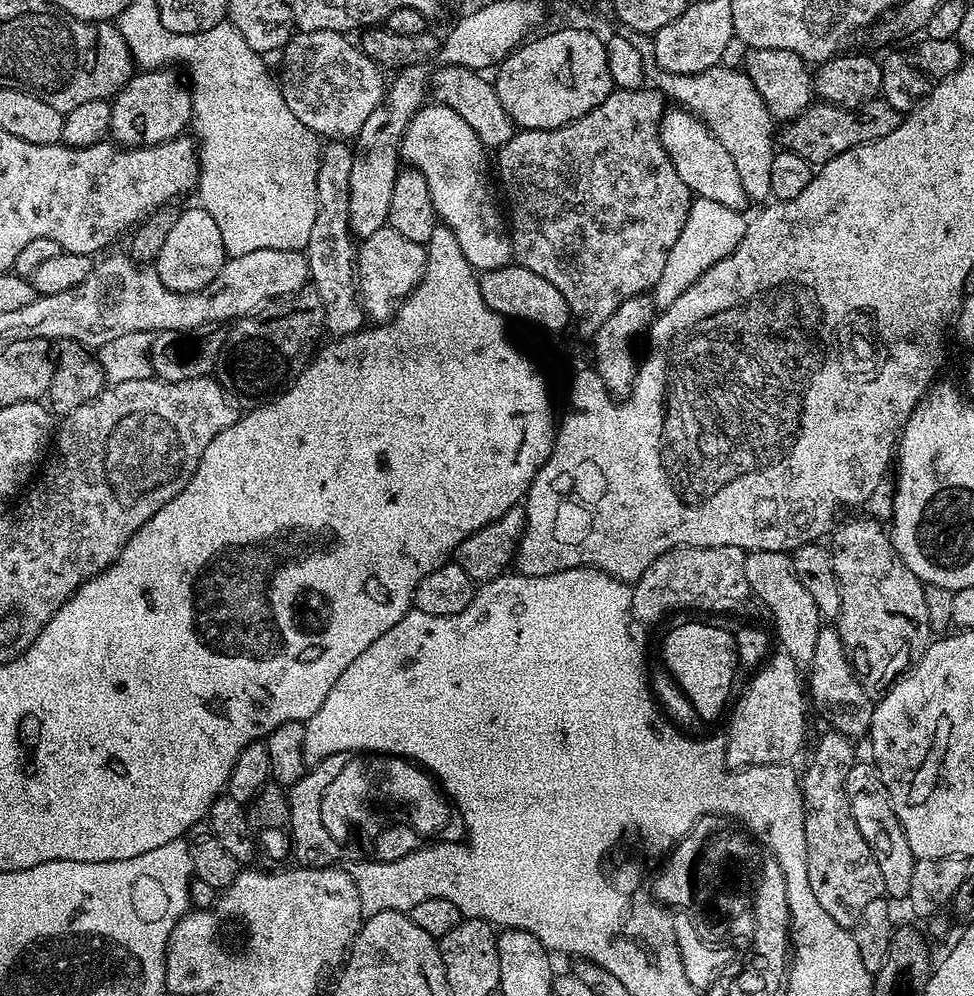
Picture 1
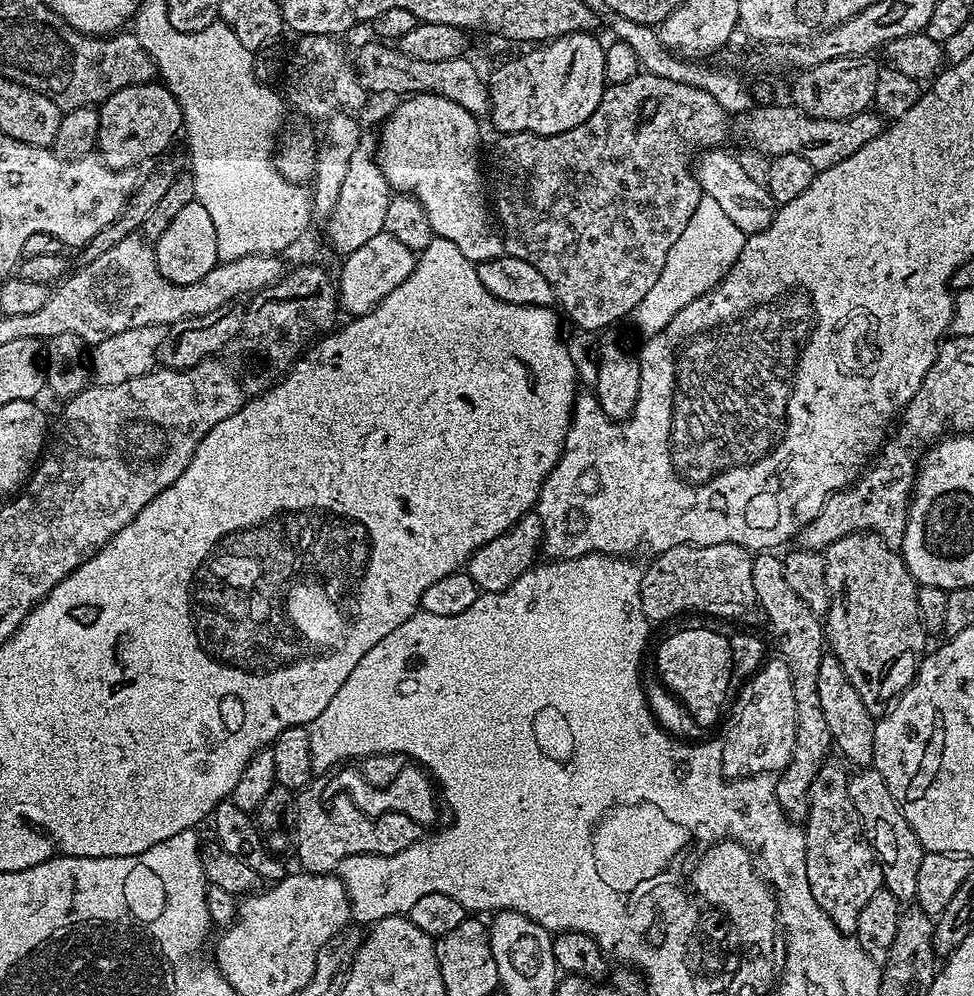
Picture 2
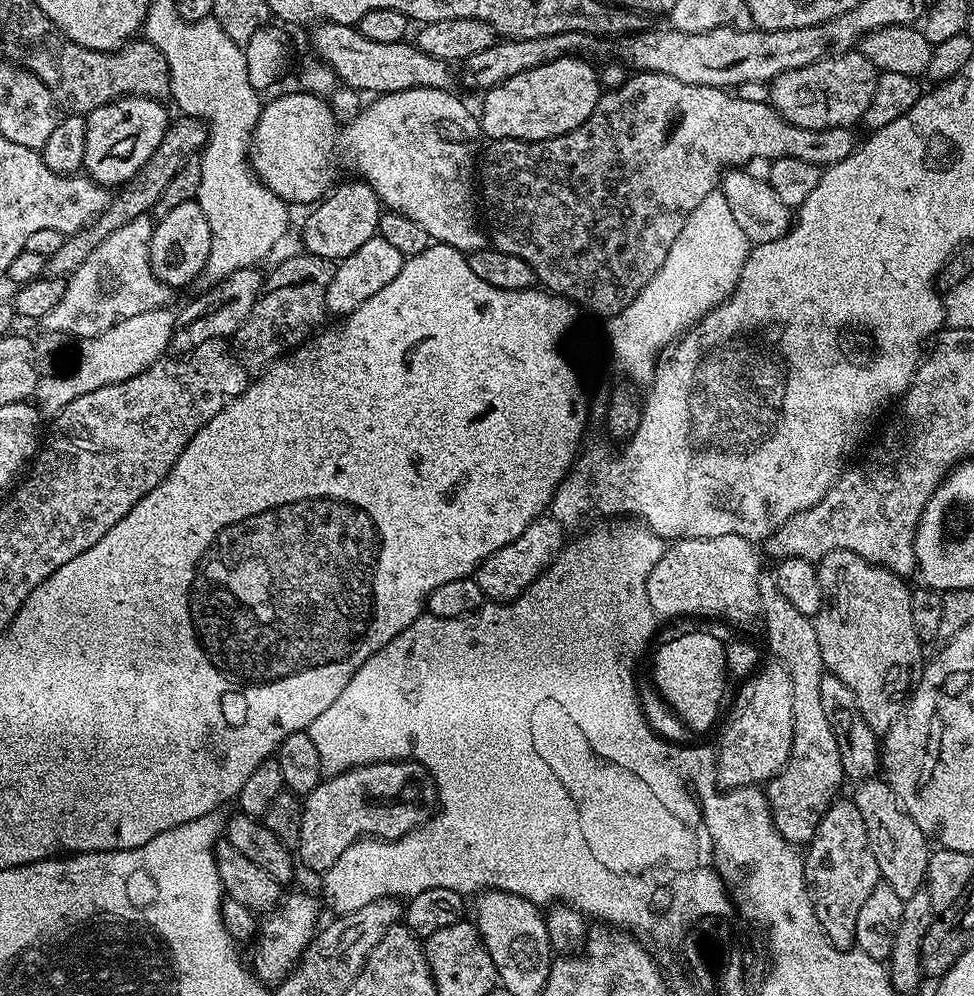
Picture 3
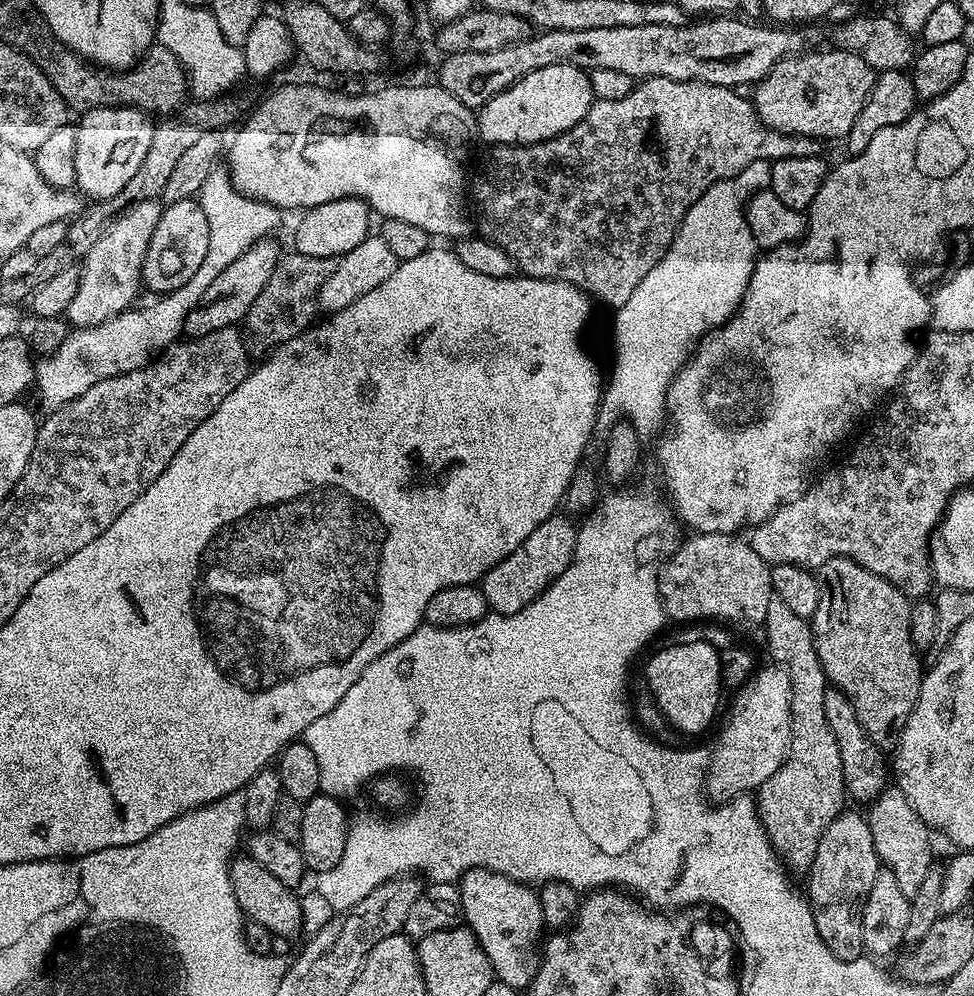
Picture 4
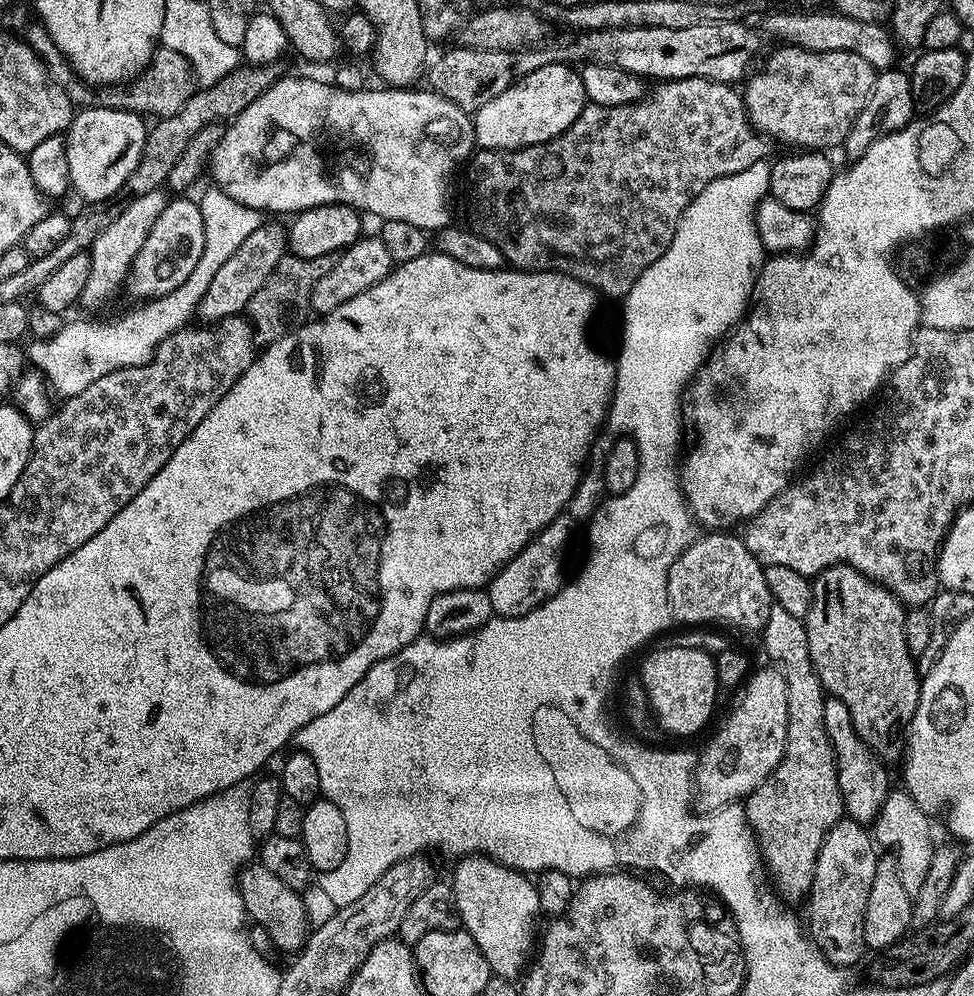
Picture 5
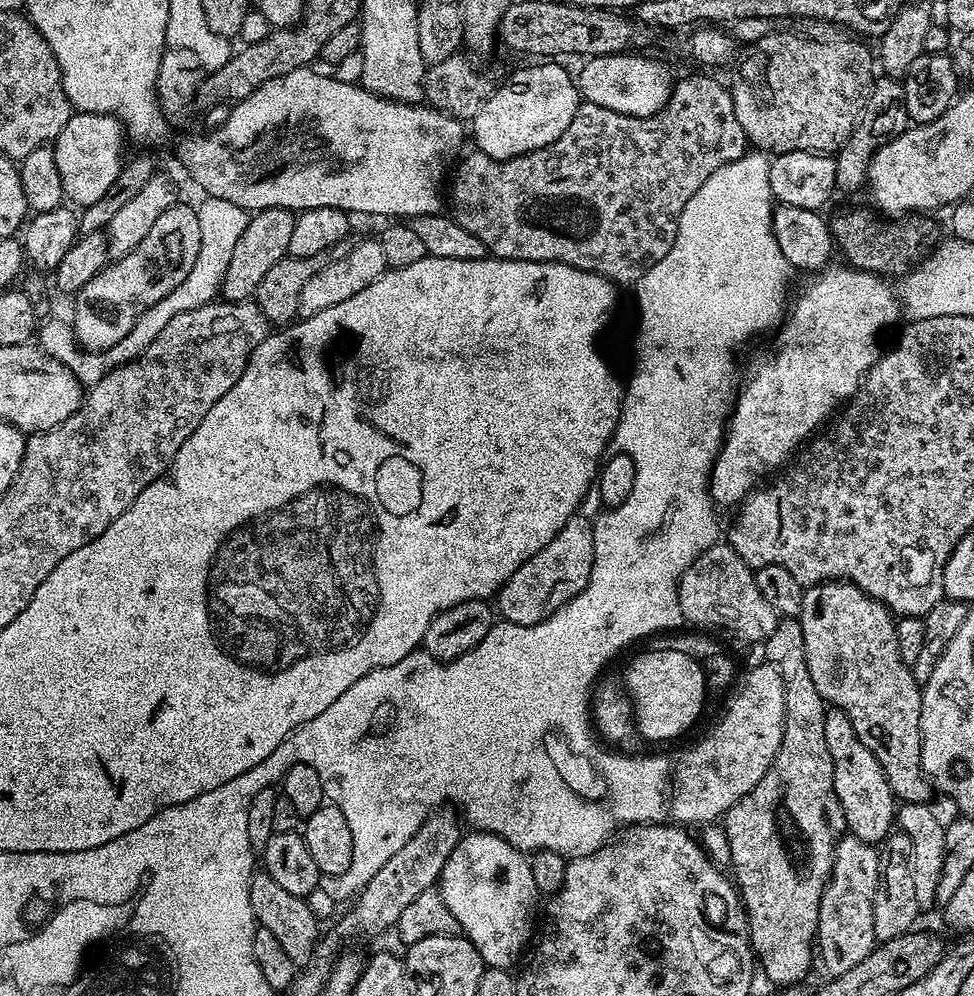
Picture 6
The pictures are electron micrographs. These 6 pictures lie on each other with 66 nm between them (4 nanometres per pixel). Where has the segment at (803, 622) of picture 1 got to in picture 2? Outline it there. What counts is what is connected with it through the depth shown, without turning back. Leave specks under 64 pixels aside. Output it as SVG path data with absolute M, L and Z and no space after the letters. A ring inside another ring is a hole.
M768 550L753 555L752 573L759 611L768 615L768 628L780 651L777 652L779 659L788 663L796 703L796 737L792 760L779 773L776 793L784 813L792 820L803 822L808 818L808 792L812 789L818 770L829 759L834 748L830 725L822 715L822 701L818 699L818 666L826 654L824 626L821 617L816 616L814 610L810 610L810 606L806 606L806 602L802 602L802 598L798 598L798 594L794 594L794 590L786 583L784 561L779 555Z

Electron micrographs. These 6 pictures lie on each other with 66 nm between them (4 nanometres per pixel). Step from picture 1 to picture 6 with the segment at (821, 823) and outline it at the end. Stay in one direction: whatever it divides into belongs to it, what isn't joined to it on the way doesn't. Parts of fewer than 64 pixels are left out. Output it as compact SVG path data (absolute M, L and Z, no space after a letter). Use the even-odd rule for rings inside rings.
M844 834L841 840L839 837L835 841L832 874L822 894L814 941L819 963L820 960L824 963L829 977L846 974L846 970L858 966L878 943L874 934L874 894L882 883L881 863L881 853L854 835Z

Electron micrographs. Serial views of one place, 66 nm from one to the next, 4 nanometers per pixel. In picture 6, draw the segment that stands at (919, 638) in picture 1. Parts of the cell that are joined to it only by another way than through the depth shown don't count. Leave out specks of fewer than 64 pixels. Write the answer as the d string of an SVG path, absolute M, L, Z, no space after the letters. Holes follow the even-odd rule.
M826 580L823 584L805 587L798 619L802 626L806 666L825 705L842 710L846 718L850 718L850 726L854 726L854 734L858 734L862 746L878 758L878 766L882 766L886 782L890 782L890 790L897 801L928 804L934 796L934 789L920 768L922 686L914 678L911 667L904 664L898 654L898 634L892 611L846 580Z

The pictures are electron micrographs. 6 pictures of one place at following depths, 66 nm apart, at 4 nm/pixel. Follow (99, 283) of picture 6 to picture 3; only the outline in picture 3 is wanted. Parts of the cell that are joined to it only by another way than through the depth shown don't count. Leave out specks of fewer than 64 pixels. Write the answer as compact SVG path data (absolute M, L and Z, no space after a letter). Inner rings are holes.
M195 200L182 202L182 206L174 206L170 214L159 217L152 230L152 269L163 284L173 290L179 290L199 277L206 266L206 258L210 254L210 222L206 222L206 214L202 214L202 206Z

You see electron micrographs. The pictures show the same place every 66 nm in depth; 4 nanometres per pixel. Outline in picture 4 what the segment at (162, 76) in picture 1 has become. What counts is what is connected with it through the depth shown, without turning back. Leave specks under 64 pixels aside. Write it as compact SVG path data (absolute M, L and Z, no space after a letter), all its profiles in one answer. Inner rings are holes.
M91 108L79 119L74 146L76 188L93 201L112 199L133 174L138 174L138 166L150 150L153 121L139 108Z

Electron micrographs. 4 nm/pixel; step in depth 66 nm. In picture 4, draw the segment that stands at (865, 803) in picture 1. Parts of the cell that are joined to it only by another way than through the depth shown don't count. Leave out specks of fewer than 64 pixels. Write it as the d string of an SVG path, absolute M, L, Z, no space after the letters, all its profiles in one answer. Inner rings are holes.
M896 786L885 787L869 808L872 809L866 812L866 819L881 865L889 868L894 874L894 878L898 878L898 886L901 887L902 894L906 894L910 898L916 896L918 886L922 886L922 878L926 878L926 874L934 866L928 825L914 810L914 806L908 801L906 794Z

